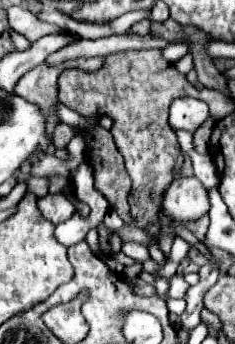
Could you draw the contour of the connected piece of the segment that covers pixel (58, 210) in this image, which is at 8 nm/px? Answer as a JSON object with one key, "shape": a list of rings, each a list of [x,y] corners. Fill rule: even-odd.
{"shape":[[[50,193],[42,199],[38,199],[38,207],[40,207],[42,215],[48,221],[52,221],[54,225],[58,225],[74,215],[74,205],[68,201],[68,197],[64,197],[60,193]]]}

